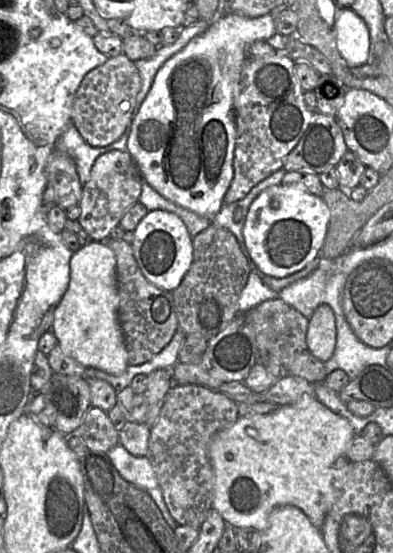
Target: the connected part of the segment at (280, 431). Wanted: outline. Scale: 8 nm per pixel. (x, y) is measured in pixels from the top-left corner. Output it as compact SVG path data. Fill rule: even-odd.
M304 394L296 402L279 406L268 414L239 417L233 425L217 432L209 445L214 472L213 508L230 527L262 532L276 507L292 505L300 508L315 527L322 529L329 511L342 493L351 464L355 463L348 455L349 444L355 435L347 419L311 394Z

